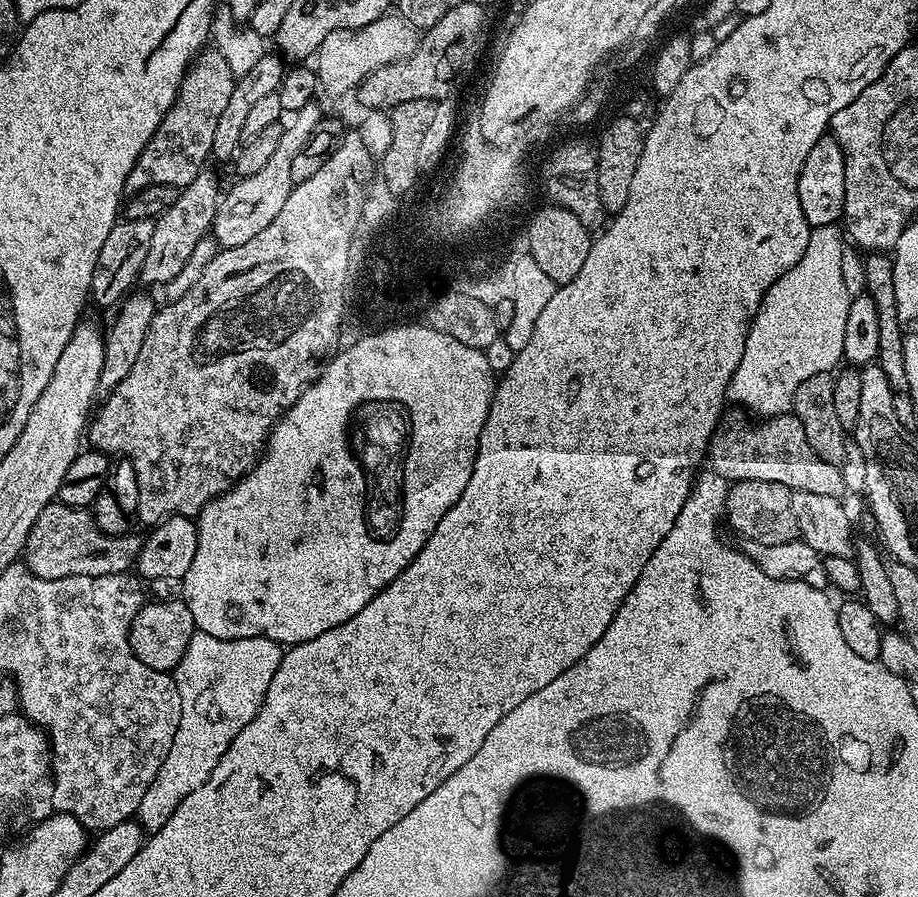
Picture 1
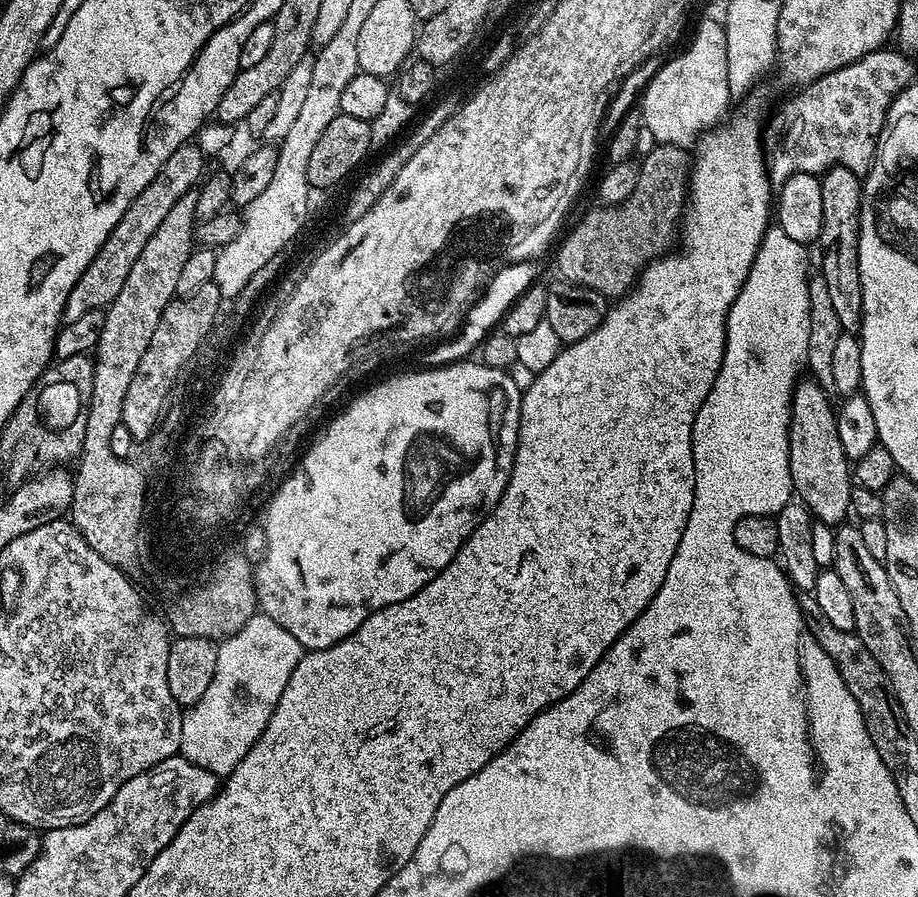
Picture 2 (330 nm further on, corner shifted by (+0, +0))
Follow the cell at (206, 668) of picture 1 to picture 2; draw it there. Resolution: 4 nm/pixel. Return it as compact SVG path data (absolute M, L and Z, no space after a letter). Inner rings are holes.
M263 614L252 616L242 630L219 641L214 678L210 678L206 694L182 718L183 759L210 770L218 778L227 778L234 766L246 758L254 742L260 740L270 714L274 714L274 706L278 706L278 698L282 698L282 690L286 690L290 674L294 674L294 666L298 666L305 651L290 630L282 630L274 618Z

